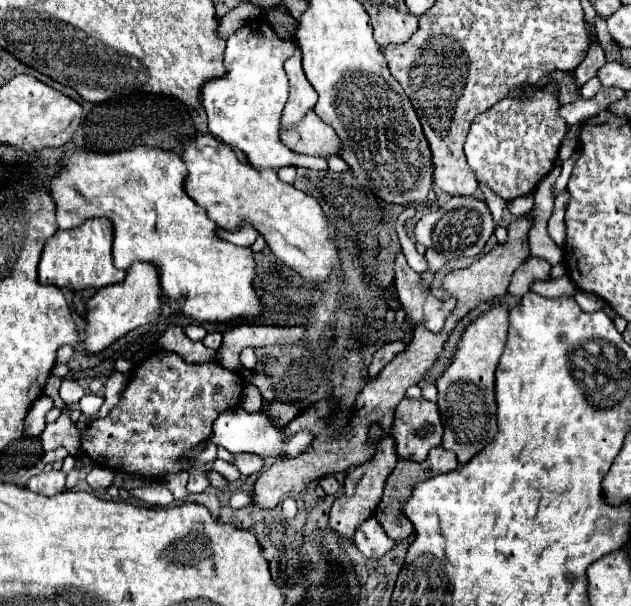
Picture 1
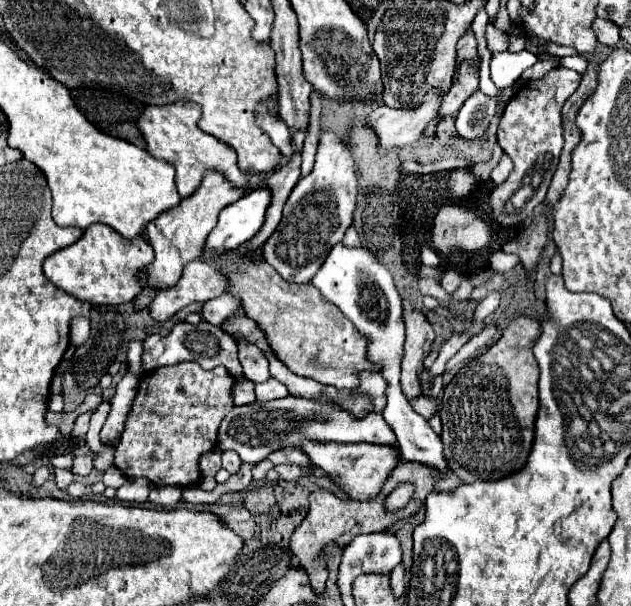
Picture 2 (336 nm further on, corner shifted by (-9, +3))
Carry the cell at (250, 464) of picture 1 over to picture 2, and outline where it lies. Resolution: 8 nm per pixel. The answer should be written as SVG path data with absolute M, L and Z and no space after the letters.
M283 463L283 465L275 465L269 473L267 473L267 479L269 481L295 481L299 477L303 477L305 471L299 467L299 465L293 465L293 463Z

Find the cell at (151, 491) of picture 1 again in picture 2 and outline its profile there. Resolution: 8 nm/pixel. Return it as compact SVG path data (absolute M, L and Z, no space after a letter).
M127 479L123 487L117 489L117 499L119 501L129 501L129 503L143 503L147 501L151 491L151 483L147 479Z

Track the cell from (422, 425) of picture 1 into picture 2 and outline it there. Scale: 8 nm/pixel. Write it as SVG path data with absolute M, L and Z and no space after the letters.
M307 441L303 445L303 453L309 457L313 467L319 467L347 497L351 499L375 499L391 475L391 471L399 463L399 453L387 445L373 445L373 443L335 443L329 441L327 445L319 441Z

